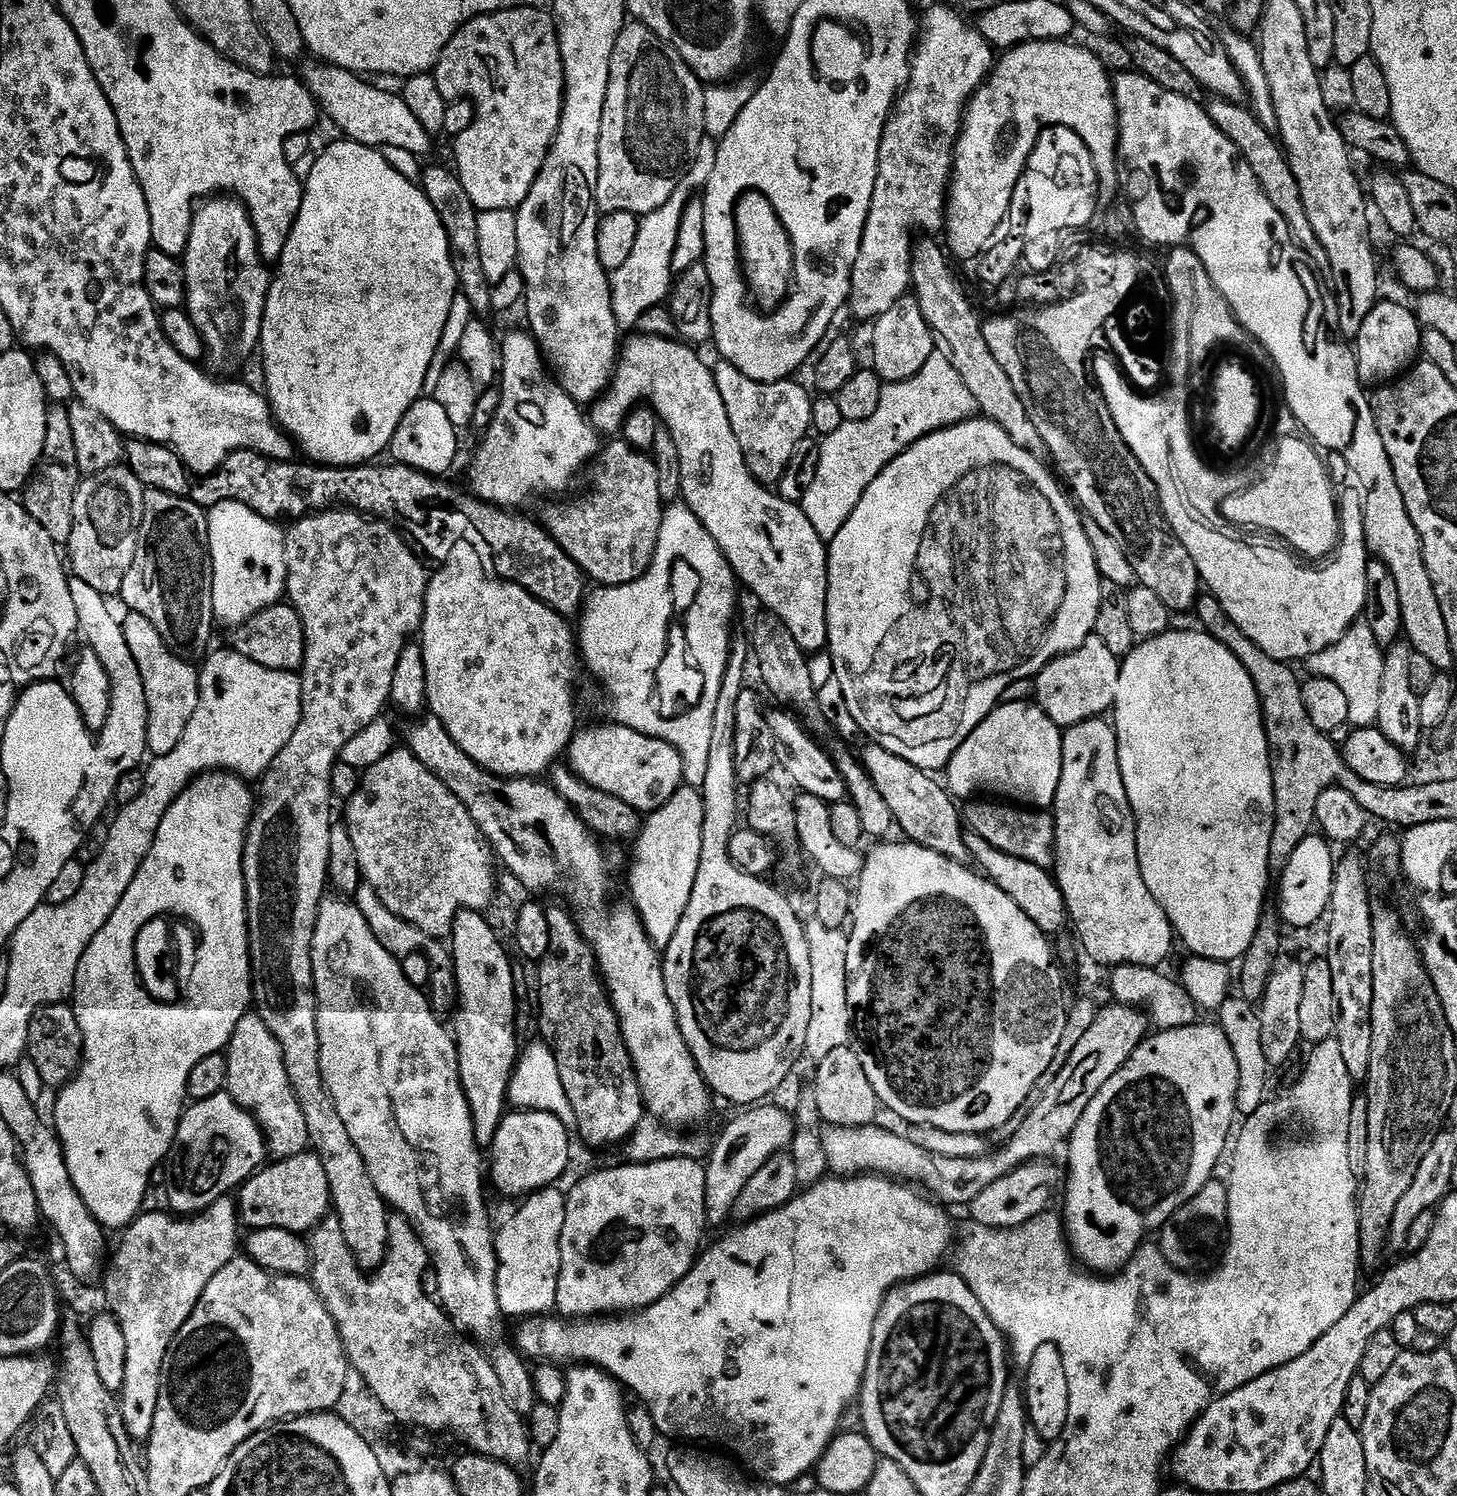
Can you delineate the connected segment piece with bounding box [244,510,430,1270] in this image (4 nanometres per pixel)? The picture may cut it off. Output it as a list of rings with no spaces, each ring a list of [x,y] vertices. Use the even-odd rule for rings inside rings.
[[[329,510],[306,516],[297,520],[287,529],[284,537],[284,549],[286,550],[286,574],[288,575],[287,599],[290,601],[297,614],[302,618],[304,627],[304,666],[302,669],[302,718],[298,722],[298,730],[294,730],[294,738],[282,746],[278,758],[274,758],[272,765],[268,767],[262,779],[259,781],[258,799],[254,804],[252,821],[248,823],[248,833],[244,843],[244,885],[246,886],[246,906],[248,907],[248,945],[250,946],[250,958],[252,959],[252,1004],[254,1012],[260,1016],[262,1022],[269,1028],[271,1034],[280,1043],[284,1055],[286,1074],[289,1075],[289,1086],[293,1094],[297,1096],[298,1105],[305,1114],[306,1127],[309,1131],[311,1151],[322,1162],[326,1170],[326,1182],[330,1182],[330,1194],[332,1195],[332,1208],[342,1226],[342,1234],[346,1238],[346,1246],[352,1252],[356,1263],[365,1270],[372,1270],[383,1261],[388,1250],[388,1222],[390,1209],[384,1203],[382,1194],[378,1194],[378,1186],[374,1186],[374,1178],[370,1178],[370,1170],[366,1170],[366,1162],[362,1162],[362,1154],[358,1154],[358,1146],[354,1146],[354,1138],[346,1130],[346,1122],[338,1115],[334,1102],[328,1095],[328,1087],[324,1084],[322,1070],[320,1069],[320,1047],[318,1046],[318,1022],[316,1021],[316,987],[312,977],[312,942],[314,940],[314,926],[316,925],[317,910],[320,902],[329,887],[328,863],[330,862],[330,834],[334,817],[332,817],[332,771],[335,770],[342,750],[347,744],[353,743],[357,738],[363,737],[366,726],[370,722],[381,719],[385,715],[384,703],[387,705],[392,698],[392,683],[394,682],[394,670],[398,670],[398,658],[402,658],[402,650],[419,633],[420,623],[424,621],[424,599],[430,579],[429,569],[424,569],[424,564],[415,556],[409,544],[402,539],[396,529],[381,520],[369,518],[361,513],[351,510]]]

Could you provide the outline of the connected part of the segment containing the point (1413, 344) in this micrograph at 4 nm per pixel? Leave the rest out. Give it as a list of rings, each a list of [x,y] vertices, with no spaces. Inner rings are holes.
[[[1381,299],[1374,310],[1370,310],[1366,322],[1362,322],[1362,330],[1354,338],[1360,383],[1365,386],[1383,386],[1403,376],[1421,355],[1421,335],[1420,321],[1416,319],[1416,313],[1409,305],[1407,308],[1404,304]]]

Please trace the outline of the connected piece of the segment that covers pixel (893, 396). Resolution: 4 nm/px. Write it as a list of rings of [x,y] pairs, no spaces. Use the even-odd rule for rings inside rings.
[[[933,351],[926,366],[922,366],[922,370],[918,370],[916,376],[902,382],[885,383],[882,402],[878,410],[874,410],[872,417],[862,422],[845,422],[840,429],[823,437],[818,458],[818,474],[814,474],[814,482],[810,490],[806,490],[806,498],[802,502],[806,518],[814,522],[814,530],[818,531],[825,542],[831,542],[850,518],[854,506],[858,506],[862,494],[866,494],[870,482],[878,478],[878,474],[894,457],[939,428],[948,428],[951,424],[960,424],[964,420],[973,419],[977,412],[974,394],[970,394],[966,382],[962,382],[962,374],[958,374],[958,370],[954,370],[954,366],[950,366],[950,362],[942,358],[938,351]]]

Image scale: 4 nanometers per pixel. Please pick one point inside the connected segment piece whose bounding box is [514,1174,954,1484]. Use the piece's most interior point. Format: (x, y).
(761, 1346)

